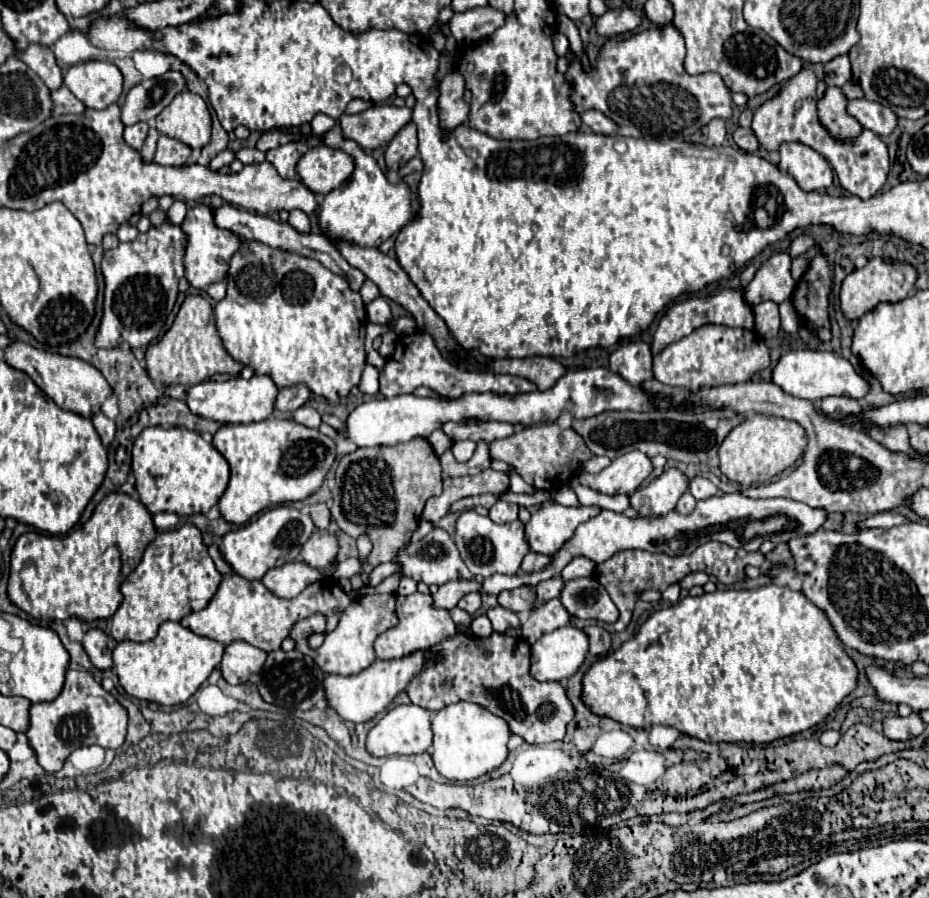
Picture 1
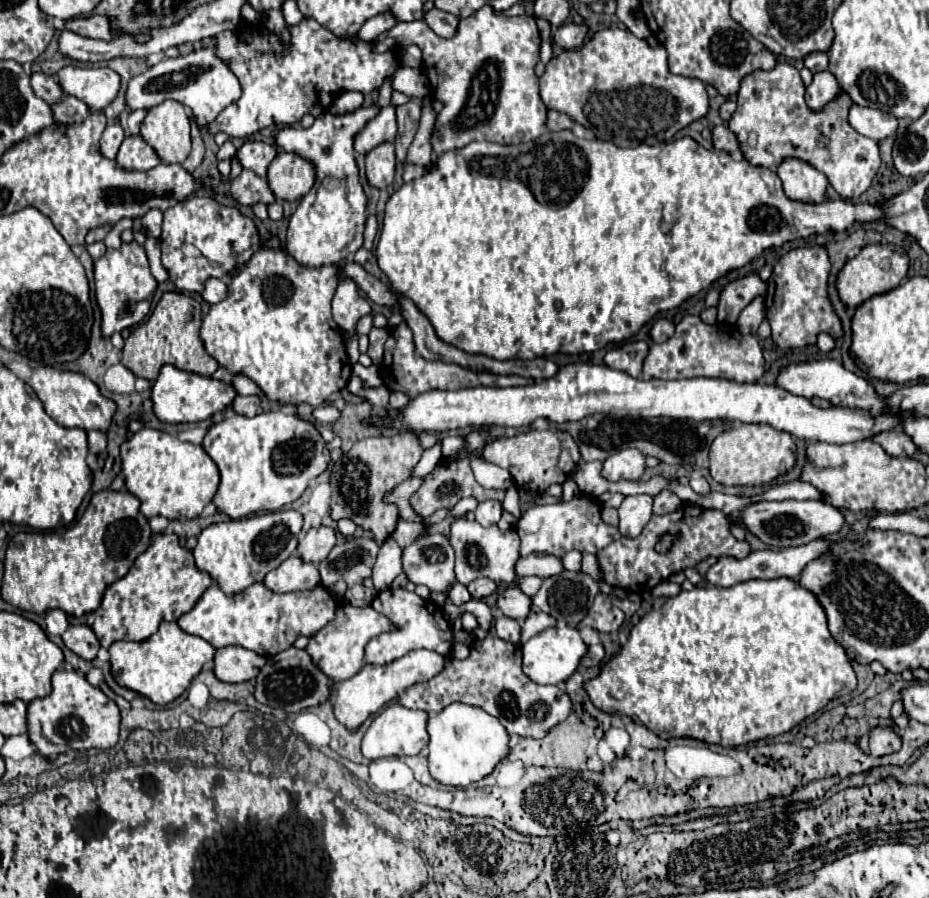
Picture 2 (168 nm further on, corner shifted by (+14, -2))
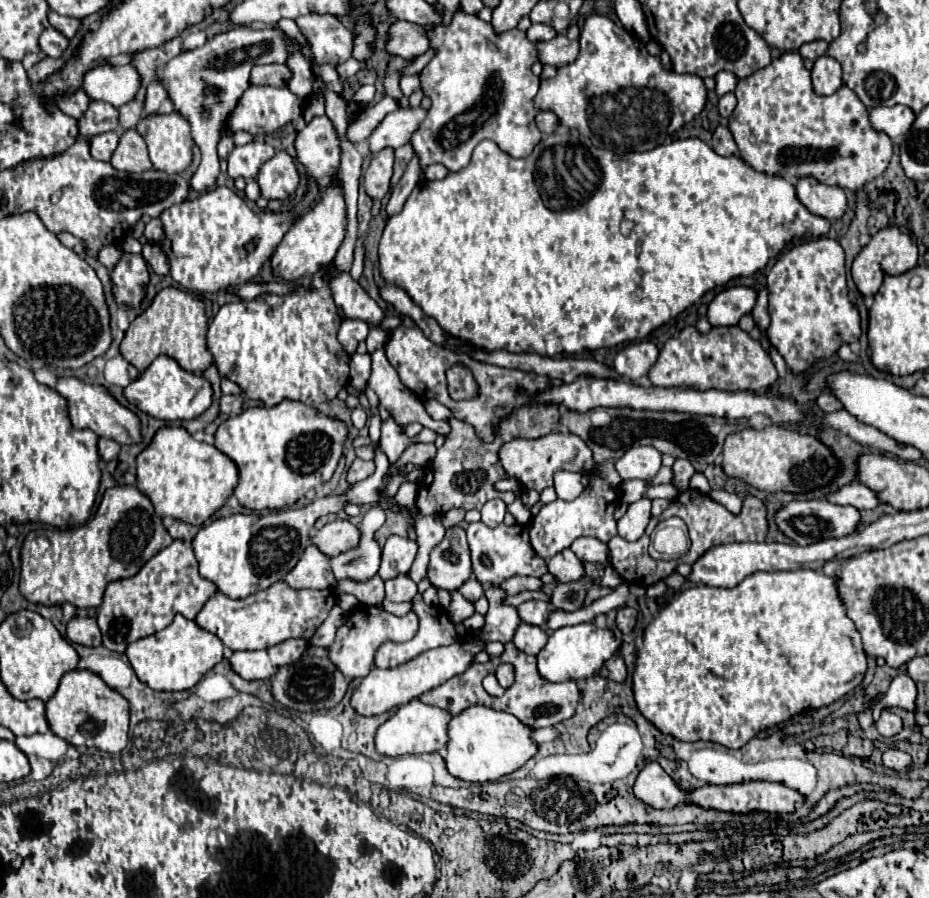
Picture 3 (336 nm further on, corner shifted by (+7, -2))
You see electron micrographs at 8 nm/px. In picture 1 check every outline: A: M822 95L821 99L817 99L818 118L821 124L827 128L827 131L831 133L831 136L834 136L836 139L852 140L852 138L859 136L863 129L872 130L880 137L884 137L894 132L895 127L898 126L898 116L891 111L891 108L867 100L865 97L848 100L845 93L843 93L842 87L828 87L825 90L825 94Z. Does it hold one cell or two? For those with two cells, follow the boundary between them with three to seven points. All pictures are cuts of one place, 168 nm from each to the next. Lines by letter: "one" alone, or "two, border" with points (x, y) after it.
A: two, border (848, 100), (846, 109), (864, 128)

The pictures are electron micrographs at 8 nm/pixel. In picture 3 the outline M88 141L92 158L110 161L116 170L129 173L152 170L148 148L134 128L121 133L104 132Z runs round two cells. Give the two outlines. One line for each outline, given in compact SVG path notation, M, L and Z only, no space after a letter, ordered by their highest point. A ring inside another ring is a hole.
M134 128L119 133L118 146L109 161L116 170L124 172L139 173L152 170L148 148Z
M104 132L92 136L89 140L90 154L95 160L108 162L116 150L119 141L119 133Z

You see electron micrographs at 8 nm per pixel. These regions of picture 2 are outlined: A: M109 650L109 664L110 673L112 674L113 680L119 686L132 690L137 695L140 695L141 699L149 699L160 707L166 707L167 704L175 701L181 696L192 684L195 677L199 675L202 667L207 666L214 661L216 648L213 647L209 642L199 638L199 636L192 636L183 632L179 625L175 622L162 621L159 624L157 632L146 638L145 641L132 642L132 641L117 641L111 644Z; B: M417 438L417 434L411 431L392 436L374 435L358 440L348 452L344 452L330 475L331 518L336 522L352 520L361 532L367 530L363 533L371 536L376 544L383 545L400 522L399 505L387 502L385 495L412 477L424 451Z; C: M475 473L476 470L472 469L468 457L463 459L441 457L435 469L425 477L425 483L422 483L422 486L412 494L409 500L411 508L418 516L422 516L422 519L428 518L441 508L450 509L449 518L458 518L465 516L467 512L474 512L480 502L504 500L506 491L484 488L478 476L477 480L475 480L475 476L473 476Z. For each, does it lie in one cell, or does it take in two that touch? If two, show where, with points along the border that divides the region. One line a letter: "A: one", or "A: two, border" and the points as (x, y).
A: one
B: one
C: two, border (479, 502), (473, 496), (468, 496), (461, 498), (449, 508)

